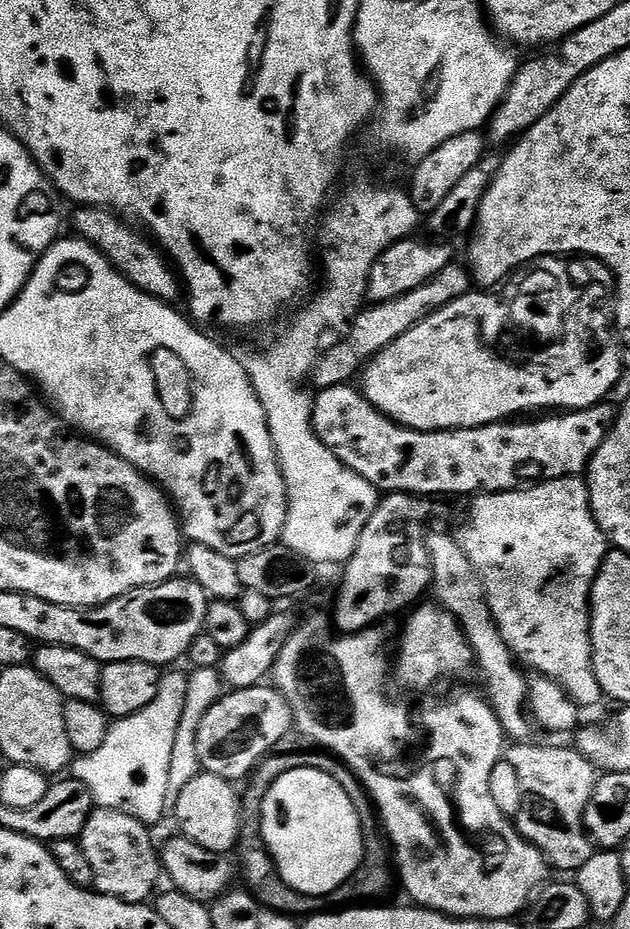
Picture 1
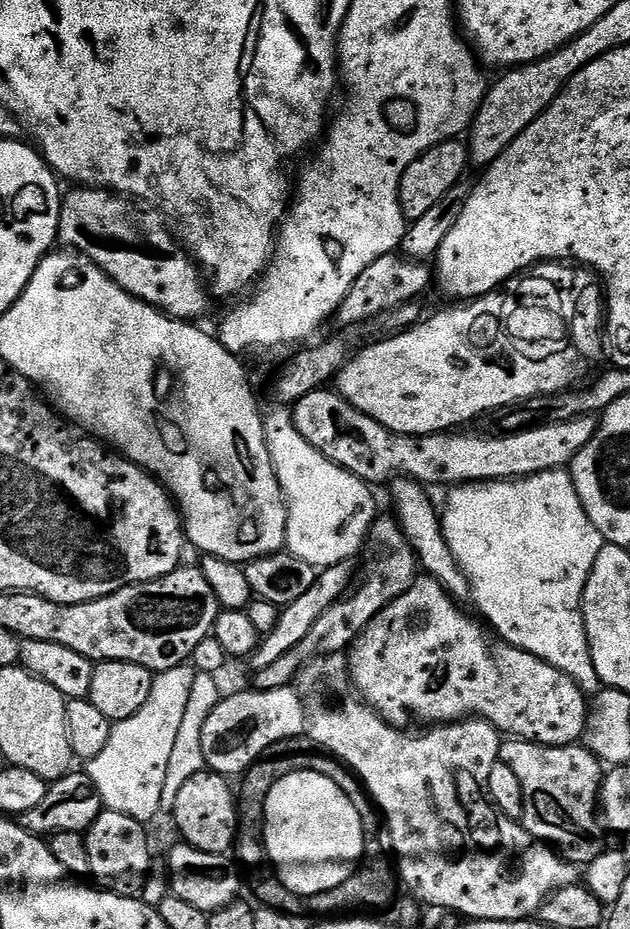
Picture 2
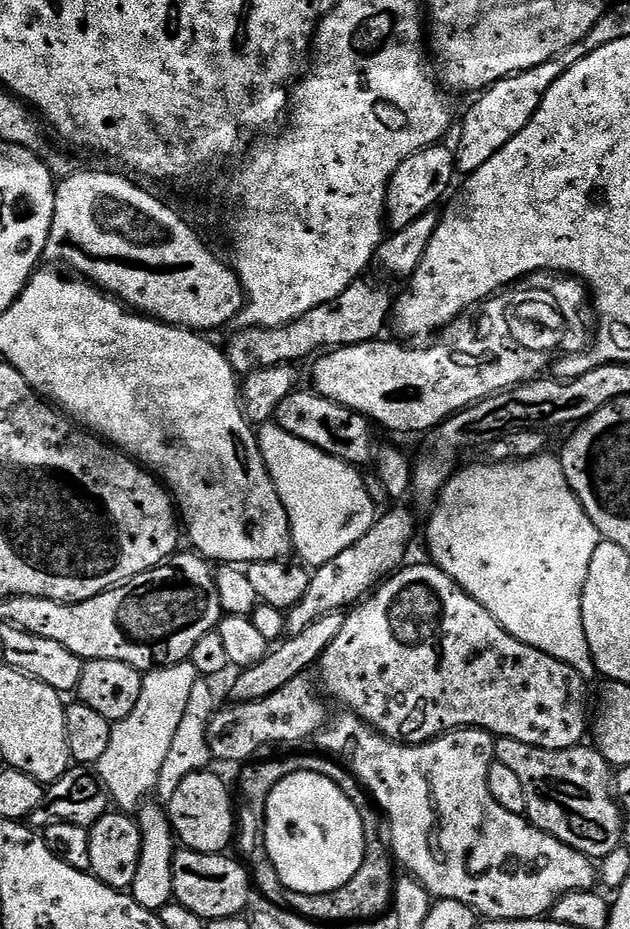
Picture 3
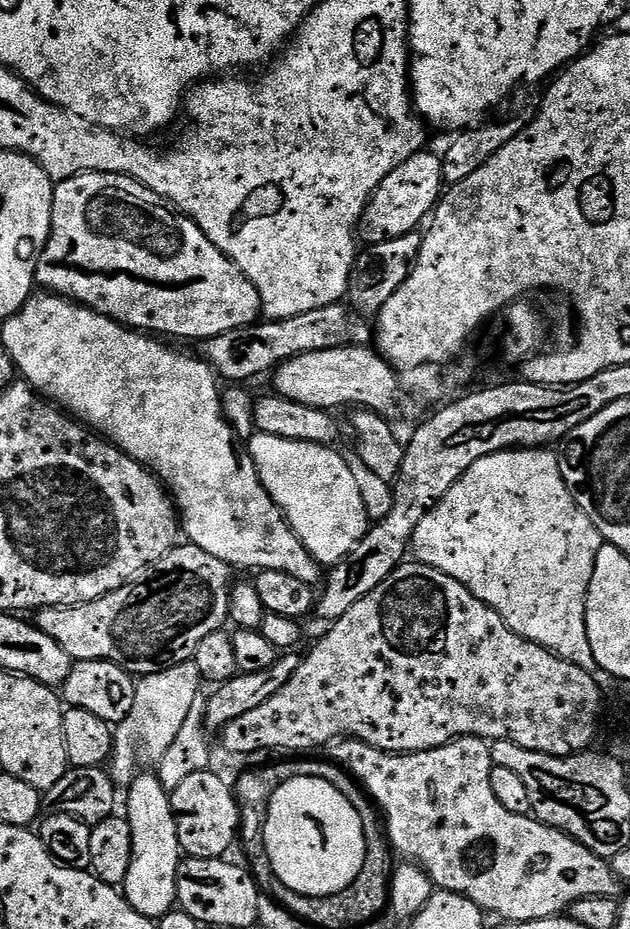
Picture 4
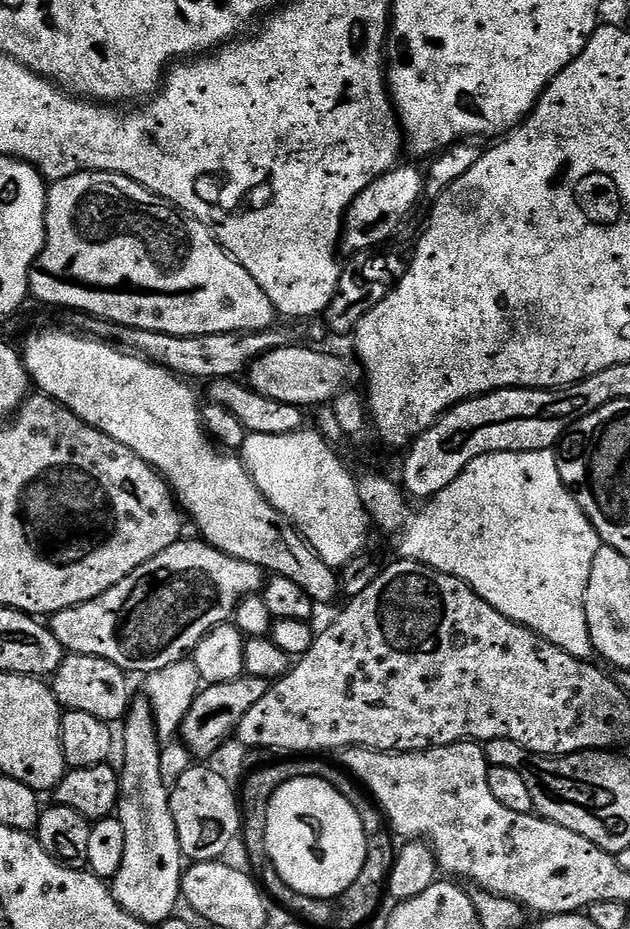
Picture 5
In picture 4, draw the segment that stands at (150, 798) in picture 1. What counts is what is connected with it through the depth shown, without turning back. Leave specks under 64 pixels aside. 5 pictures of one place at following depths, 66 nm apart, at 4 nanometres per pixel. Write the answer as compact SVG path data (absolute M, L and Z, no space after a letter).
M195 659L136 680L134 706L130 706L130 714L124 719L124 723L115 725L112 737L110 775L116 785L131 784L132 779L140 775L140 763L143 760L159 761L160 756L170 750L170 742L174 742L178 730L186 722L186 714L190 714L194 698L202 695L200 684L202 685L202 677Z

